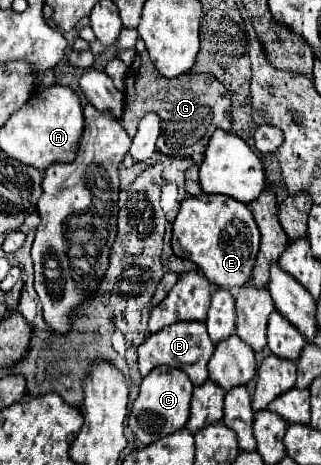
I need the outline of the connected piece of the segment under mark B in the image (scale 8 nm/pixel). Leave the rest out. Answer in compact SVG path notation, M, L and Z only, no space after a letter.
M172 323L166 329L160 329L156 333L152 333L140 347L138 347L138 369L142 375L148 375L154 367L176 367L182 369L190 381L194 385L204 385L204 381L208 379L208 371L206 365L210 361L214 353L212 341L206 333L206 325L204 323Z

